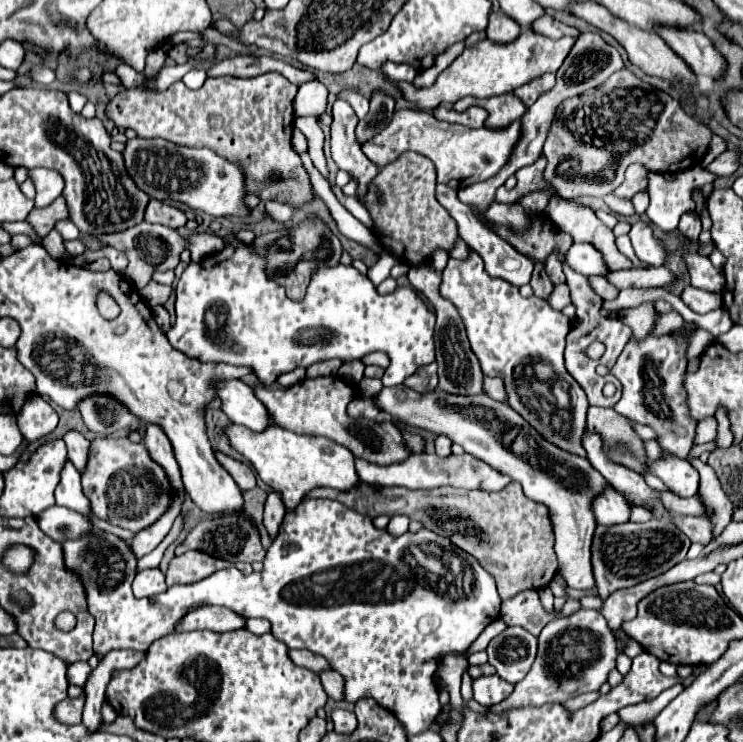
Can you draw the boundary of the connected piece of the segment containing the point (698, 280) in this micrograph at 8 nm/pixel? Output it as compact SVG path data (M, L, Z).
M687 254L685 256L687 272L691 276L691 285L710 292L720 291L725 285L723 272L711 264L707 256Z

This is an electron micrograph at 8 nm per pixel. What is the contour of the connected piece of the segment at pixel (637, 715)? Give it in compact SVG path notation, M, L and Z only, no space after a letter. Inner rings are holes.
M671 686L669 690L665 690L663 694L659 694L655 700L627 706L625 710L619 710L617 714L619 714L619 718L625 720L625 722L635 722L635 724L651 722L651 718L655 718L677 694L681 694L681 690L683 690L683 686Z

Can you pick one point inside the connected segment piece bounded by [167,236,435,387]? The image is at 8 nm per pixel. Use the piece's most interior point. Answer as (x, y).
(228, 311)

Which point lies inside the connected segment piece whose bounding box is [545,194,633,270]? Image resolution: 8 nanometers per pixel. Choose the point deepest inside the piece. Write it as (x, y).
(583, 226)

